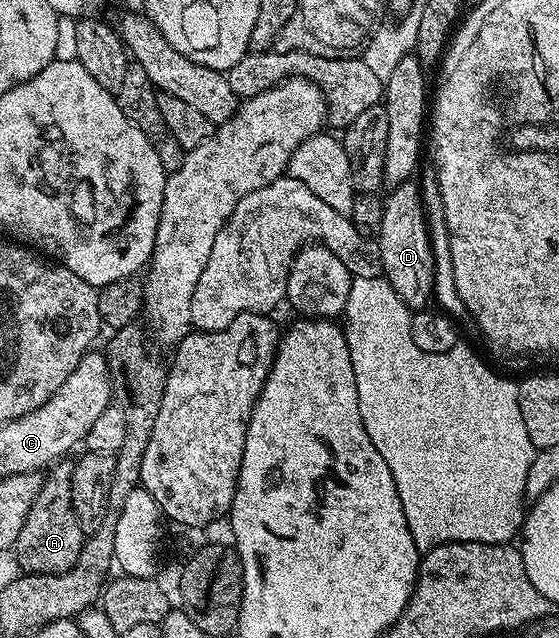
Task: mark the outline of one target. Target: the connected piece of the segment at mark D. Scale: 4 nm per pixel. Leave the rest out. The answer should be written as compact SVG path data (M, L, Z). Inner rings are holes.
M406 182L396 185L390 192L393 193L384 197L383 222L375 237L381 255L381 270L385 281L395 290L395 294L399 294L399 298L403 298L403 302L410 310L425 310L434 299L433 251L429 241L429 227L425 221L425 207L421 204L421 189L416 183Z

